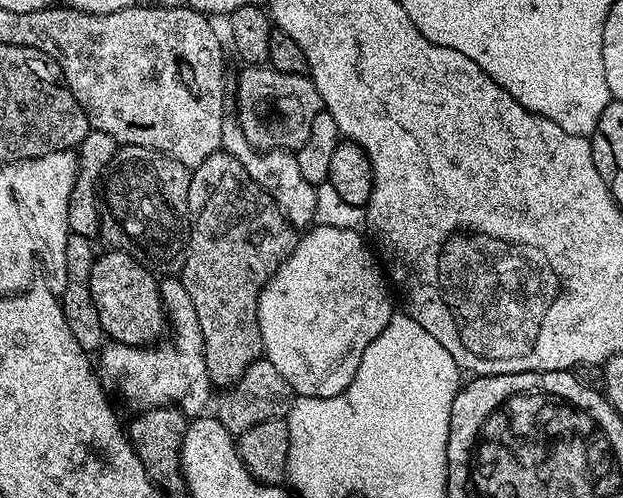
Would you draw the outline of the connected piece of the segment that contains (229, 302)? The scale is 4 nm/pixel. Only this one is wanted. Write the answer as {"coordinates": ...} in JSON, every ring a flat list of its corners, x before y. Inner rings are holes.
{"coordinates":[[219,152,213,154,208,156,208,160,204,160,204,164,193,167,190,176,190,193,196,199,196,205,192,210,192,225,184,261,180,267,180,280,196,308,196,320,200,320,200,332,202,333,202,343,204,344,204,360,206,361,210,381,215,387,229,388,240,380,240,376,244,376,244,372,253,362,259,361,263,357,262,337,260,336,260,324,258,323,258,297,266,286,266,281,277,272,282,261,293,252,294,245,299,240,299,235,296,233,295,227,291,226,287,222,286,217,278,211,276,203,250,179,248,172,244,172,240,160,236,160,228,153]]}

